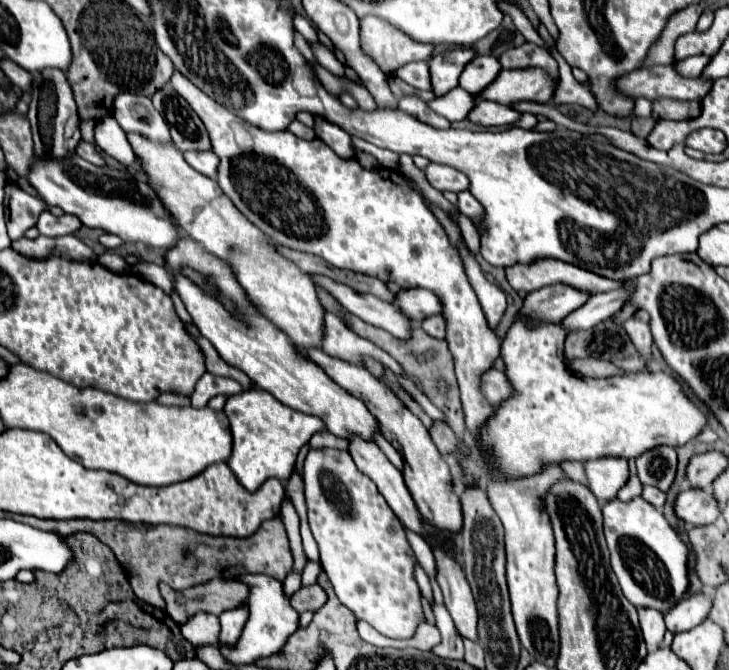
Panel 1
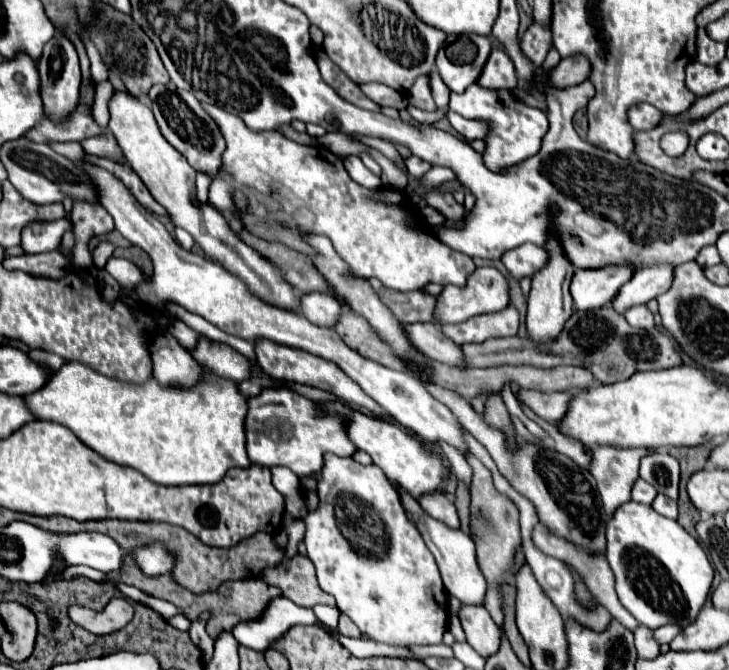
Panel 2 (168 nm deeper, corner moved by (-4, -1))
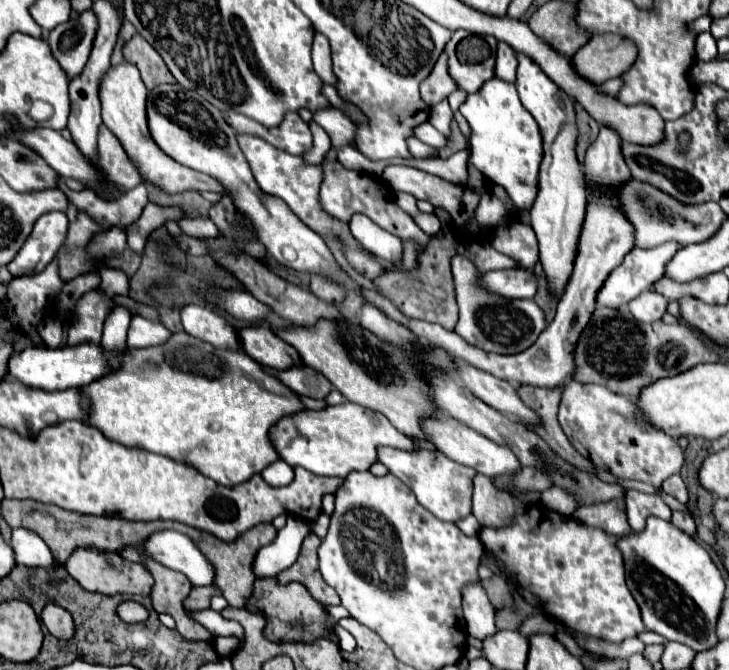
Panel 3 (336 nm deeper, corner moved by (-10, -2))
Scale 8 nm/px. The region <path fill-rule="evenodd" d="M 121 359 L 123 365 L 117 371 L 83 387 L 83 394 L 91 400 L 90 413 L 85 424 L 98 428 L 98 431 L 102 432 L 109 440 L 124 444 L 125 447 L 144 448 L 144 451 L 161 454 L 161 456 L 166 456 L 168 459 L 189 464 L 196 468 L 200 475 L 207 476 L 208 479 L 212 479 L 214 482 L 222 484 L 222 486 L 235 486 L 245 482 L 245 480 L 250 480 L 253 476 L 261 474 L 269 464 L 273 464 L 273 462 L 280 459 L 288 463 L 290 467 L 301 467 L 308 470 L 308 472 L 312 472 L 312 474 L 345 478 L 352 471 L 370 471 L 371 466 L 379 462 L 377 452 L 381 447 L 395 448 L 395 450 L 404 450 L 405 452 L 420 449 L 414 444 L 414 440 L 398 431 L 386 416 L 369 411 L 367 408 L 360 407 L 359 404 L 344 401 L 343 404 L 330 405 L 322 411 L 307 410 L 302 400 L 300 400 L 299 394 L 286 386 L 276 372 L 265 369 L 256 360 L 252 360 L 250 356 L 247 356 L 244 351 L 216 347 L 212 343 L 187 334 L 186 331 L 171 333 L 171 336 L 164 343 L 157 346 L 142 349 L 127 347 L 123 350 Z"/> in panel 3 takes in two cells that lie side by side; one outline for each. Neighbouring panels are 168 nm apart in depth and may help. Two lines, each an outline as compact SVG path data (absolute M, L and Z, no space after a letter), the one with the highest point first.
M186 331L171 333L171 336L164 343L157 346L142 349L127 347L123 350L121 359L123 365L117 371L83 387L83 394L91 400L90 413L85 424L98 428L98 431L102 432L109 440L124 444L125 447L144 448L144 451L161 454L161 456L166 456L168 459L189 464L196 468L200 475L207 476L208 479L212 479L214 482L222 484L222 486L241 484L241 482L261 474L269 464L279 461L281 457L278 451L276 451L274 443L272 443L271 428L284 417L307 411L306 406L300 400L299 394L296 394L290 387L286 386L276 372L270 372L270 370L265 369L256 360L252 360L250 356L247 356L244 351L216 347L212 343L199 340L199 338L191 336L191 334L187 334Z
M348 401L337 406L330 405L322 411L308 409L284 417L271 428L270 435L276 451L290 467L301 467L312 472L312 474L328 477L345 478L352 471L370 471L371 466L379 462L377 452L381 447L395 448L395 450L404 450L405 452L420 449L414 444L414 440L398 431L386 416Z

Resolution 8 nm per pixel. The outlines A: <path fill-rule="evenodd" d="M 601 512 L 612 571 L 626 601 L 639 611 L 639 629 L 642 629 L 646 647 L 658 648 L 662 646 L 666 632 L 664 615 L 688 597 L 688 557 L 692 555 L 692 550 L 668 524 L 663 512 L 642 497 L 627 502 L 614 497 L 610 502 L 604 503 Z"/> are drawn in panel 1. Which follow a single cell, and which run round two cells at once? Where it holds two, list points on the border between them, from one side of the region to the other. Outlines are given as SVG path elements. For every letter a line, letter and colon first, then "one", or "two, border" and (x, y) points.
A: two, border (638, 610), (640, 608), (652, 608), (663, 615)

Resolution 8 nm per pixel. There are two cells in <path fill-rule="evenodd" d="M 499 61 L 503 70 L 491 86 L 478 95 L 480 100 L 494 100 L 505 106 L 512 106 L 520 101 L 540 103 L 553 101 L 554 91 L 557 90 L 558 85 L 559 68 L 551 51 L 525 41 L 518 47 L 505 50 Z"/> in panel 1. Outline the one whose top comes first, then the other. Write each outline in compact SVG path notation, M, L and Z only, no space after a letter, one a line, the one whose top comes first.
M532 43L505 50L499 57L502 69L538 67L546 70L554 79L559 79L559 68L556 59L549 50Z
M542 68L503 69L492 85L481 92L478 98L494 100L505 106L512 106L520 101L549 103L553 101L557 85L558 80Z

